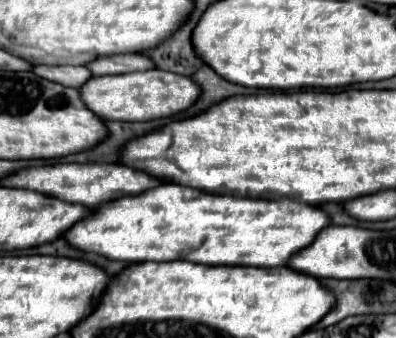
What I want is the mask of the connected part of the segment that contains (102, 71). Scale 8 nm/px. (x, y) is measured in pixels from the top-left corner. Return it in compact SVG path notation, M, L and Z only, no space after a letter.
M126 53L126 55L112 55L112 57L100 57L88 65L88 69L94 75L122 75L132 71L146 71L156 69L156 63L152 57L144 53Z

